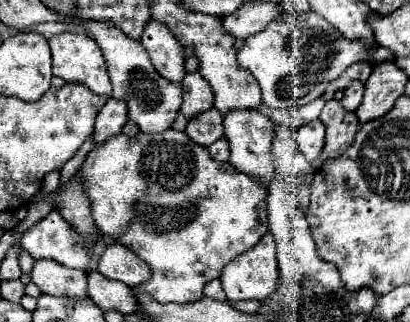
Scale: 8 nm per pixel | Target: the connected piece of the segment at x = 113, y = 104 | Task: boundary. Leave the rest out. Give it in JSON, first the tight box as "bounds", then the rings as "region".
{"bounds":[95,97,127,143],"region":[[[109,97],[95,121],[95,143],[103,143],[107,137],[121,133],[121,127],[127,121],[127,107],[121,99]]]}

